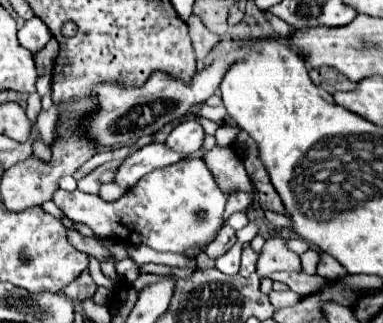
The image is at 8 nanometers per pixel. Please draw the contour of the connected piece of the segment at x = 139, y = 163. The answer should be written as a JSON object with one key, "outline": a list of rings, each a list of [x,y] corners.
{"outline":[[[162,143],[146,145],[142,149],[134,151],[128,159],[122,161],[122,165],[116,169],[114,183],[120,185],[122,189],[130,189],[146,173],[150,173],[154,169],[160,169],[160,167],[168,167],[168,165],[180,161],[180,159],[184,159],[182,153],[170,151]]]}

